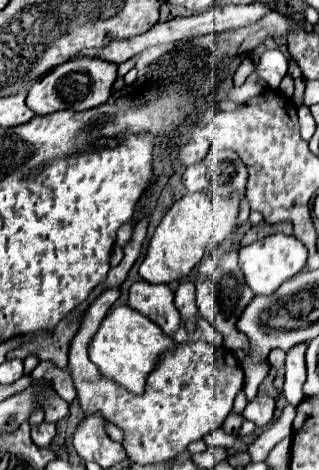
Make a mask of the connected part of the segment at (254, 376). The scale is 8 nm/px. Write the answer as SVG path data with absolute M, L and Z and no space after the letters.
M246 354L246 360L244 360L242 366L244 366L244 372L246 372L246 386L244 386L246 396L248 396L248 400L254 400L256 394L258 394L258 386L268 372L264 372L264 368L256 368L256 364L252 364L250 354Z

